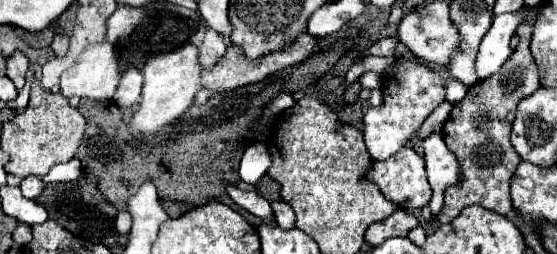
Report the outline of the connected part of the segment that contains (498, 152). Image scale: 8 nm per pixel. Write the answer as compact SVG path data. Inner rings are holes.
M527 22L519 26L515 34L520 37L520 41L509 59L495 75L479 81L479 85L469 87L467 97L461 103L453 105L451 115L443 125L443 139L449 151L453 151L459 161L461 179L459 183L445 189L445 205L437 215L439 223L453 221L463 207L473 203L499 215L507 215L509 211L513 211L509 197L509 179L513 177L521 159L515 155L509 143L511 125L515 119L517 103L539 89L538 67L530 51L532 24Z

